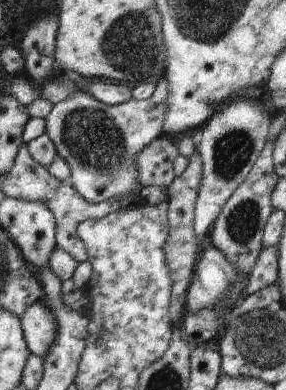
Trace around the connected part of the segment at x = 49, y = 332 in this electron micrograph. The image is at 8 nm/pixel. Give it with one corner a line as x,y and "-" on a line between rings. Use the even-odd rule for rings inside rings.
43,303
31,304
20,317
28,350
43,359
56,340
55,314

